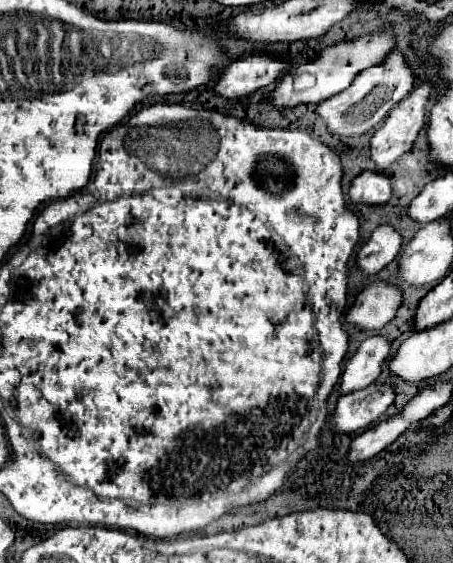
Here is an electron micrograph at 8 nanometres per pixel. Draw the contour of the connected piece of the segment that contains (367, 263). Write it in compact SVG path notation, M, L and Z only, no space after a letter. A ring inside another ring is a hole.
M381 225L373 231L371 239L361 247L361 251L355 257L355 263L361 269L361 273L375 275L395 259L399 249L401 235L393 227Z

